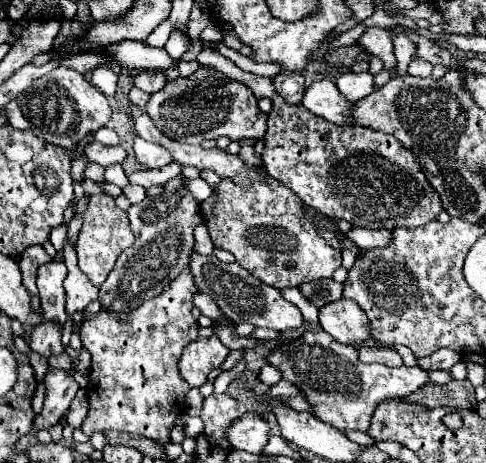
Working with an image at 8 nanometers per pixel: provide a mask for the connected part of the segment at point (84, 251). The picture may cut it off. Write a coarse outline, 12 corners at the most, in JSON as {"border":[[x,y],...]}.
{"border":[[99,184],[76,241],[78,267],[100,287],[134,243],[128,215]]}

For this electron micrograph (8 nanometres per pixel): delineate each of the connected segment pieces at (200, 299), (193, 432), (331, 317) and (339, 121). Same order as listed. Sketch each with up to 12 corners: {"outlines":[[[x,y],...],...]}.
{"outlines":[[[204,293],[194,295],[194,307],[208,315],[218,319],[222,311]],[[183,413],[181,418],[186,437],[196,438],[204,432],[199,416]],[[350,299],[324,305],[320,327],[338,343],[372,339],[366,313]],[[328,79],[306,87],[302,105],[336,125],[354,125],[352,103]]]}

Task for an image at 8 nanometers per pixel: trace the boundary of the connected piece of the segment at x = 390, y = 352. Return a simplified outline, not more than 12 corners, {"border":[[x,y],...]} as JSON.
{"border":[[360,347],[362,363],[402,365],[402,357],[390,347]]}

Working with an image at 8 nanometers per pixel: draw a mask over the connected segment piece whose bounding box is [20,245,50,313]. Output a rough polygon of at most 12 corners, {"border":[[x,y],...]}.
{"border":[[42,245],[20,255],[22,283],[30,293],[34,313],[40,313],[36,269],[50,257]]}

